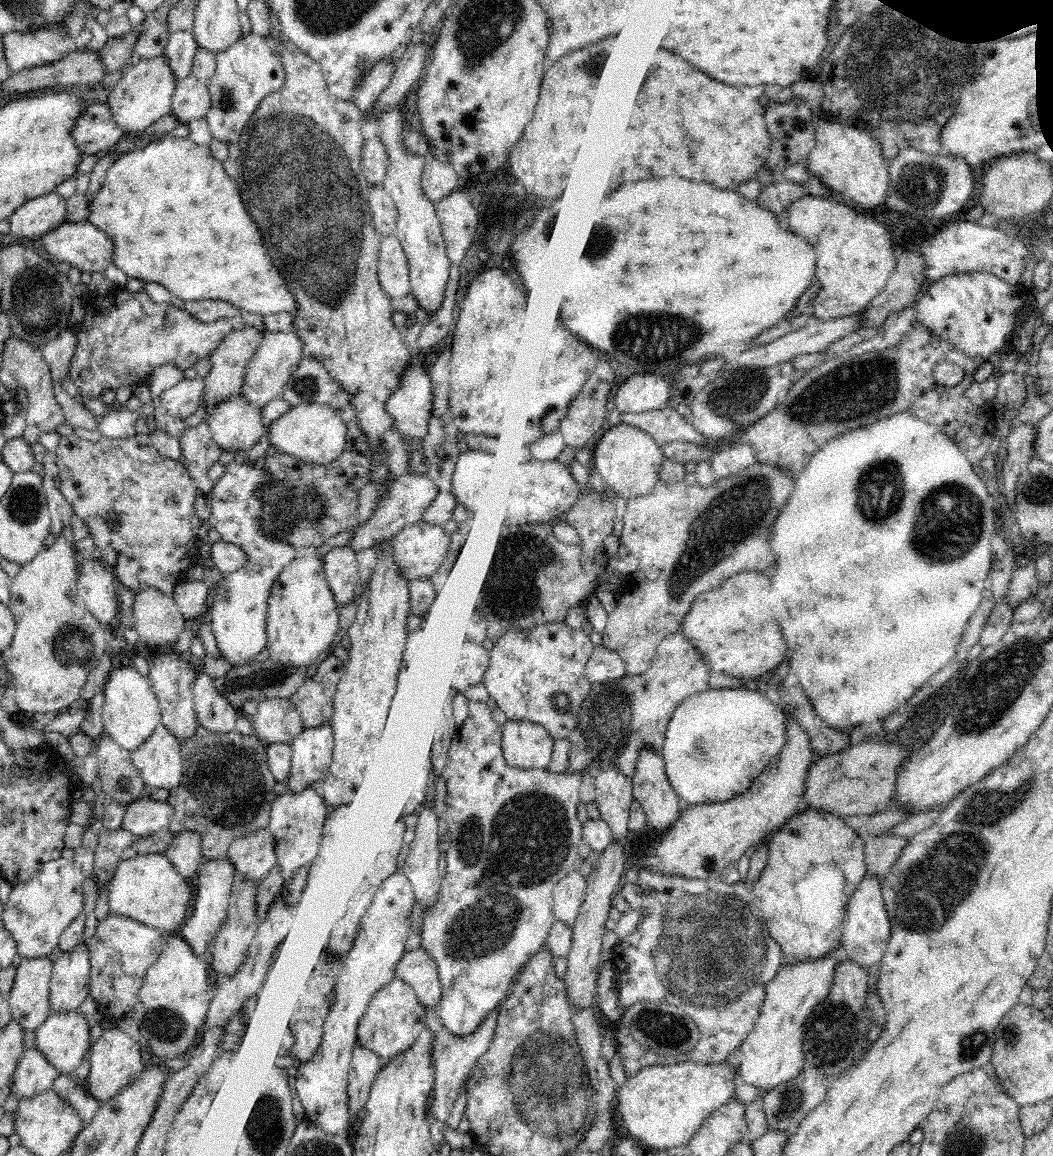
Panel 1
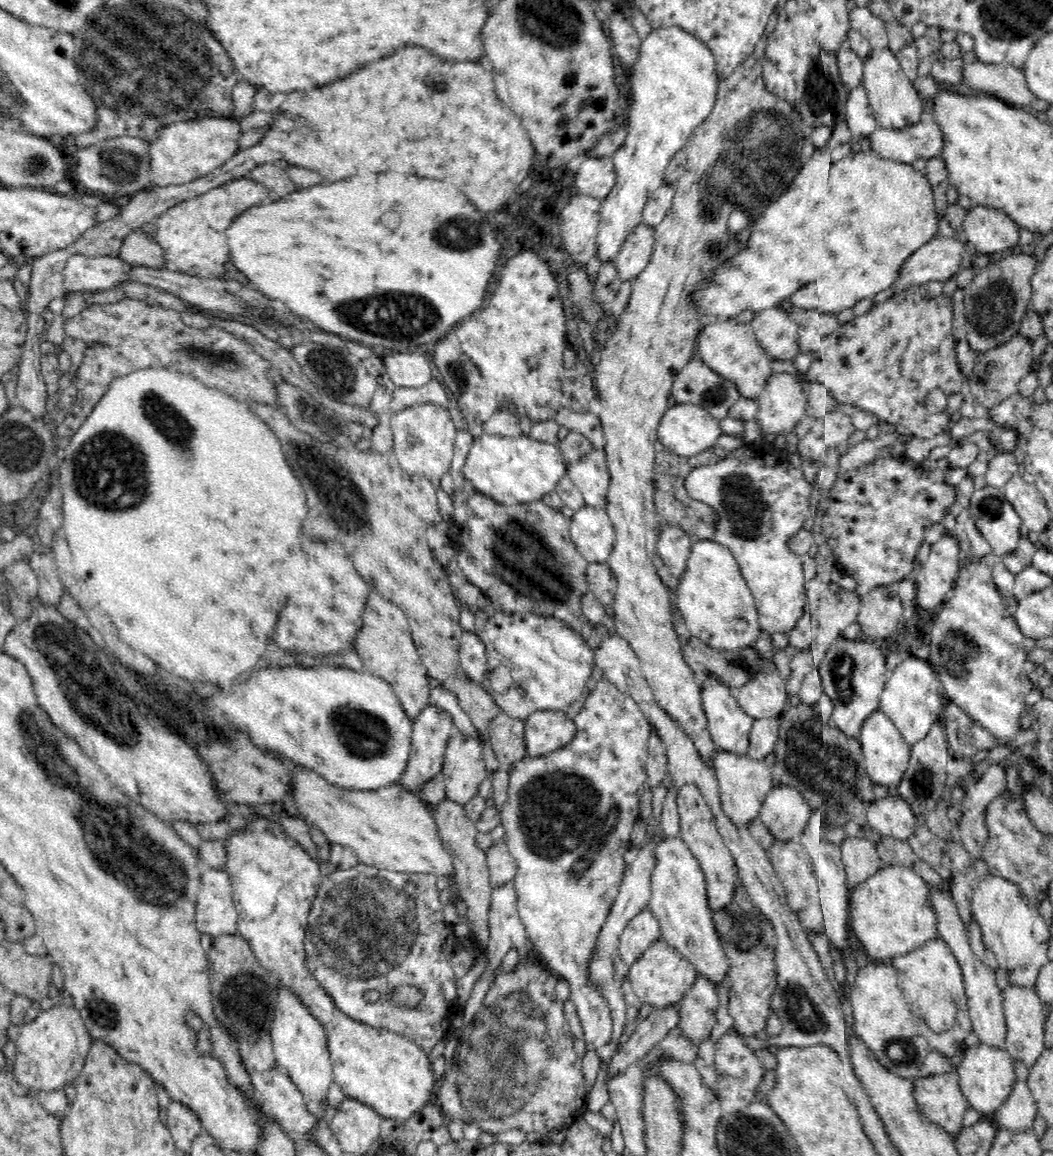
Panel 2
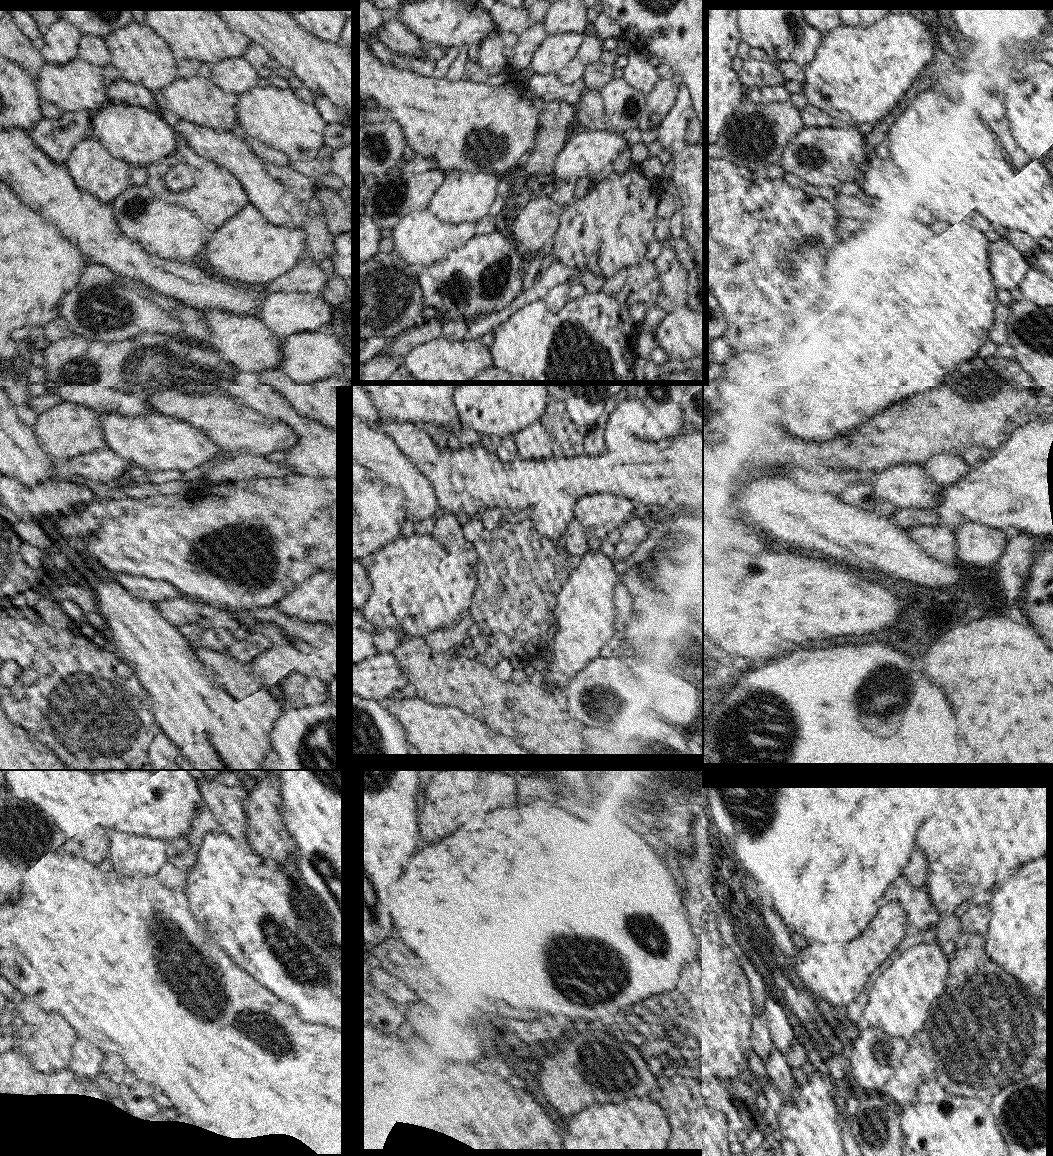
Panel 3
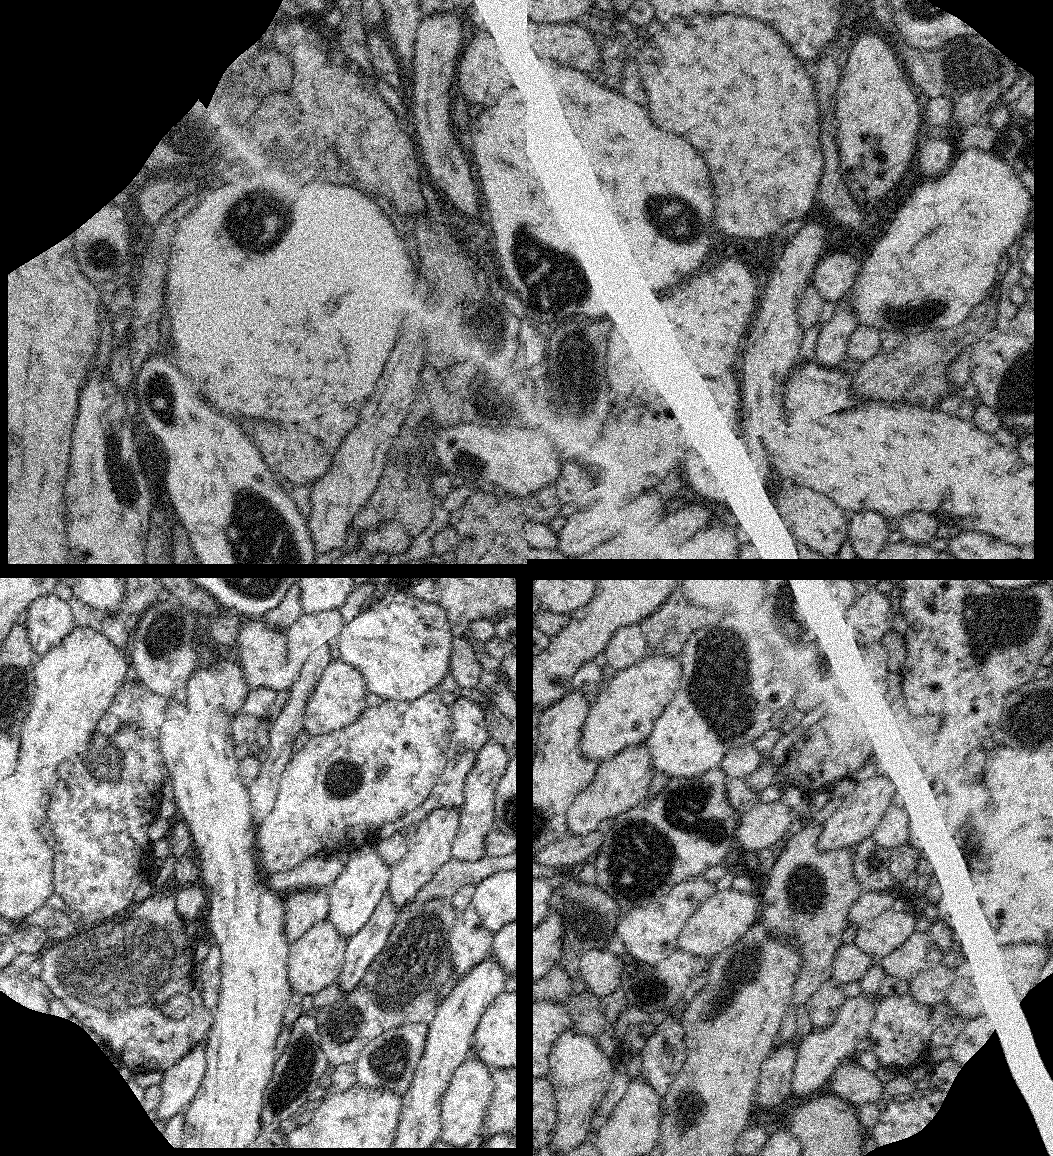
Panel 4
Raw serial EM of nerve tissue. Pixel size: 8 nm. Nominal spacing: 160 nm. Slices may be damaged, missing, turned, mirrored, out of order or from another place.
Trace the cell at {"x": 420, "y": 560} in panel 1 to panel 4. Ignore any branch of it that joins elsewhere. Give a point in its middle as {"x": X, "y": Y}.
{"x": 558, "y": 590}

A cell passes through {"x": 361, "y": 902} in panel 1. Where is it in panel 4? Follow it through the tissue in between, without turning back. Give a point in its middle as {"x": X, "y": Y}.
{"x": 428, "y": 848}

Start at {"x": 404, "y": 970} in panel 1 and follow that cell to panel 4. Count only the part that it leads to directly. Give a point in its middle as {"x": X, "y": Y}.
{"x": 302, "y": 909}

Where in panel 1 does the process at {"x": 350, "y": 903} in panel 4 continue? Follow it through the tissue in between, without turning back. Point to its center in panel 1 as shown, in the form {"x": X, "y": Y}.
{"x": 370, "y": 965}

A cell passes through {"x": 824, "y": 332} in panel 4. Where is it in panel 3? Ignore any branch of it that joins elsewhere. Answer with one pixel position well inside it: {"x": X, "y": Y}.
{"x": 906, "y": 485}

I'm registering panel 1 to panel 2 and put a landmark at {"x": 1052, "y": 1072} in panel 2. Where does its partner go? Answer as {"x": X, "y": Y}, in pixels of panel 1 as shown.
{"x": 12, "y": 1028}

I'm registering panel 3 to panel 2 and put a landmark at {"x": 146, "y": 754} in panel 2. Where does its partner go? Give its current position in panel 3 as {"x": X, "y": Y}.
{"x": 272, "y": 933}

